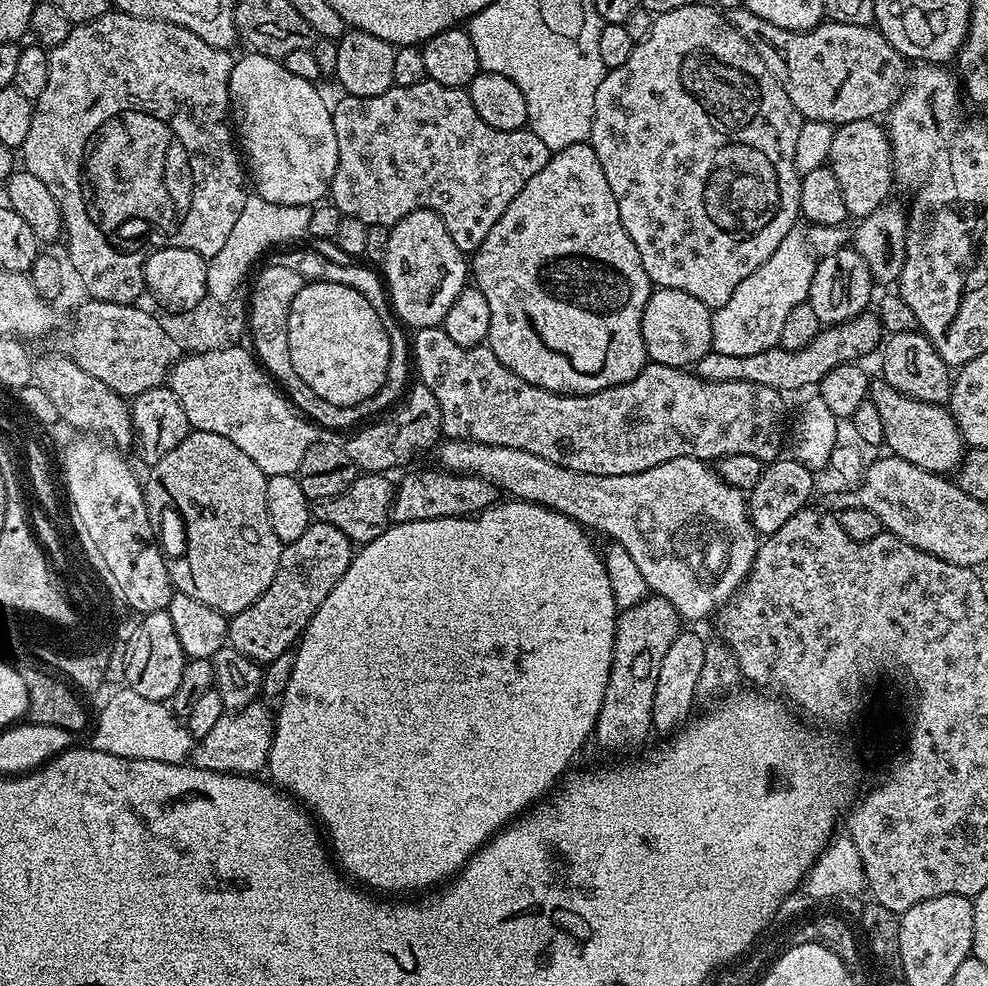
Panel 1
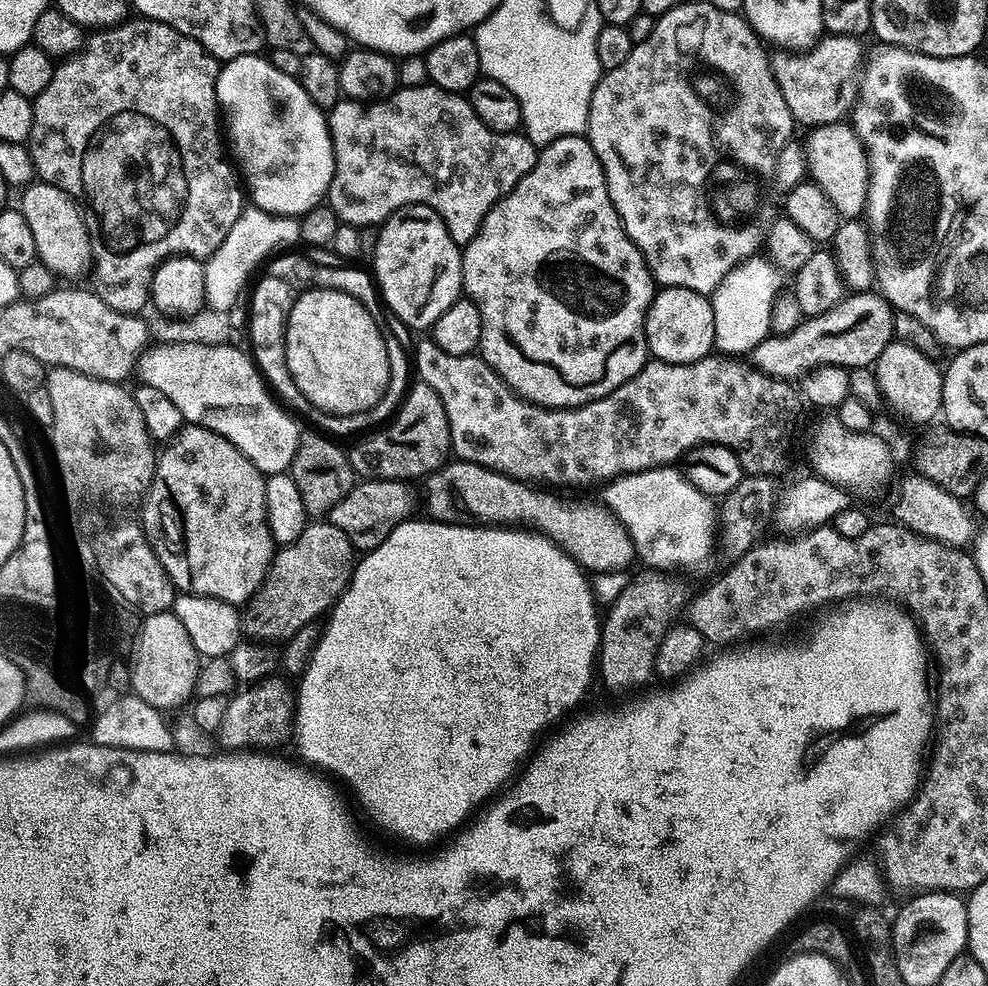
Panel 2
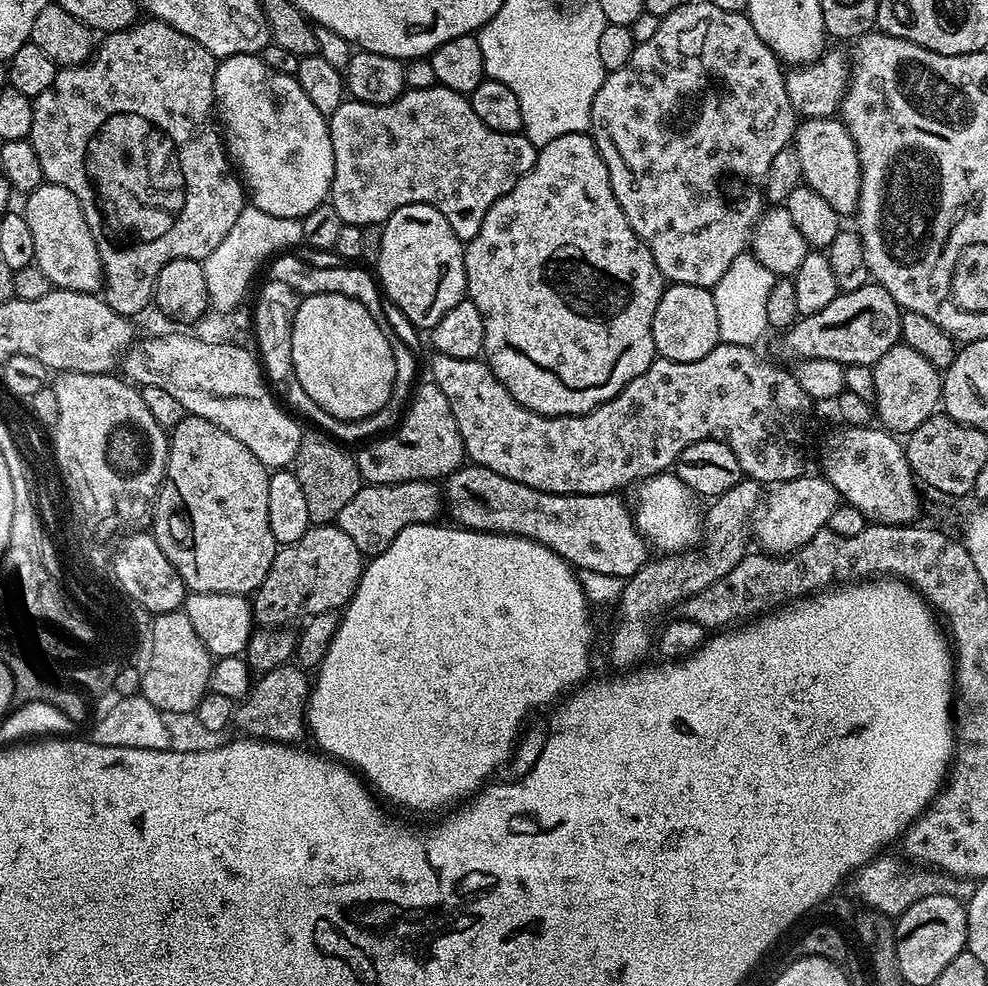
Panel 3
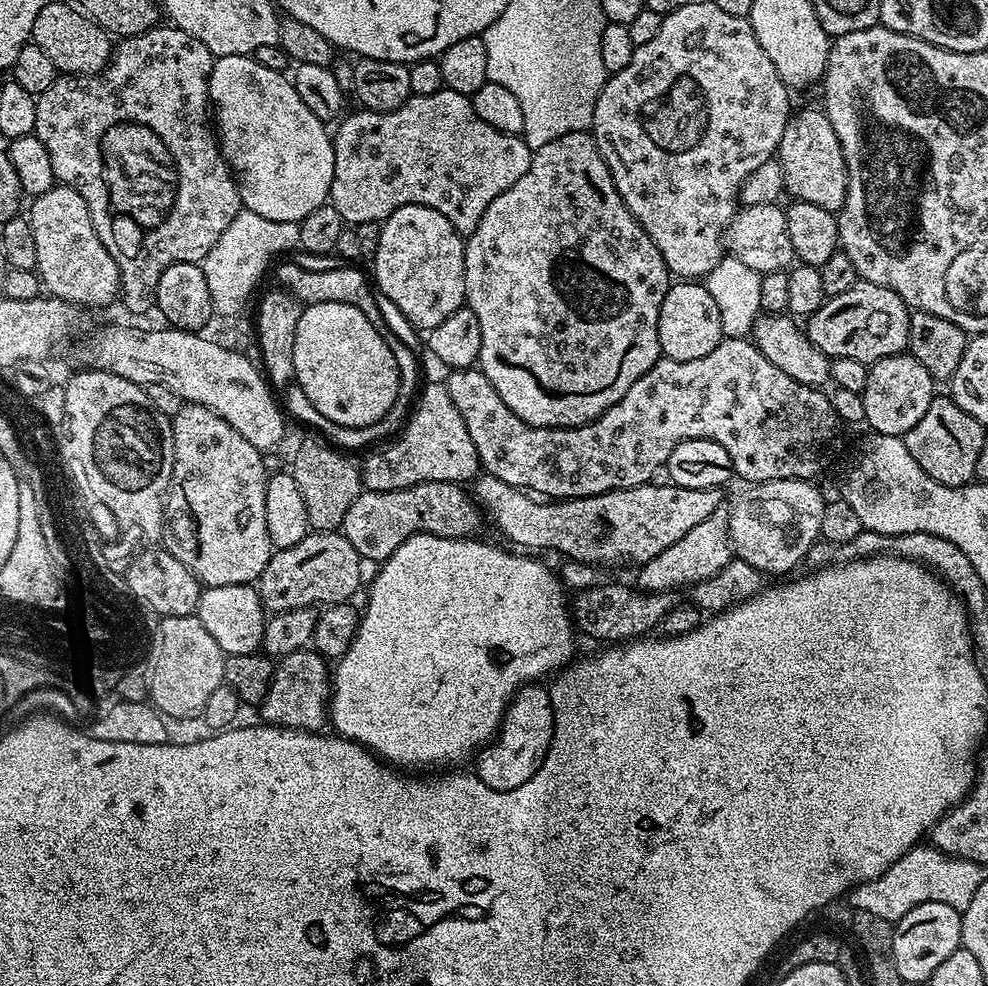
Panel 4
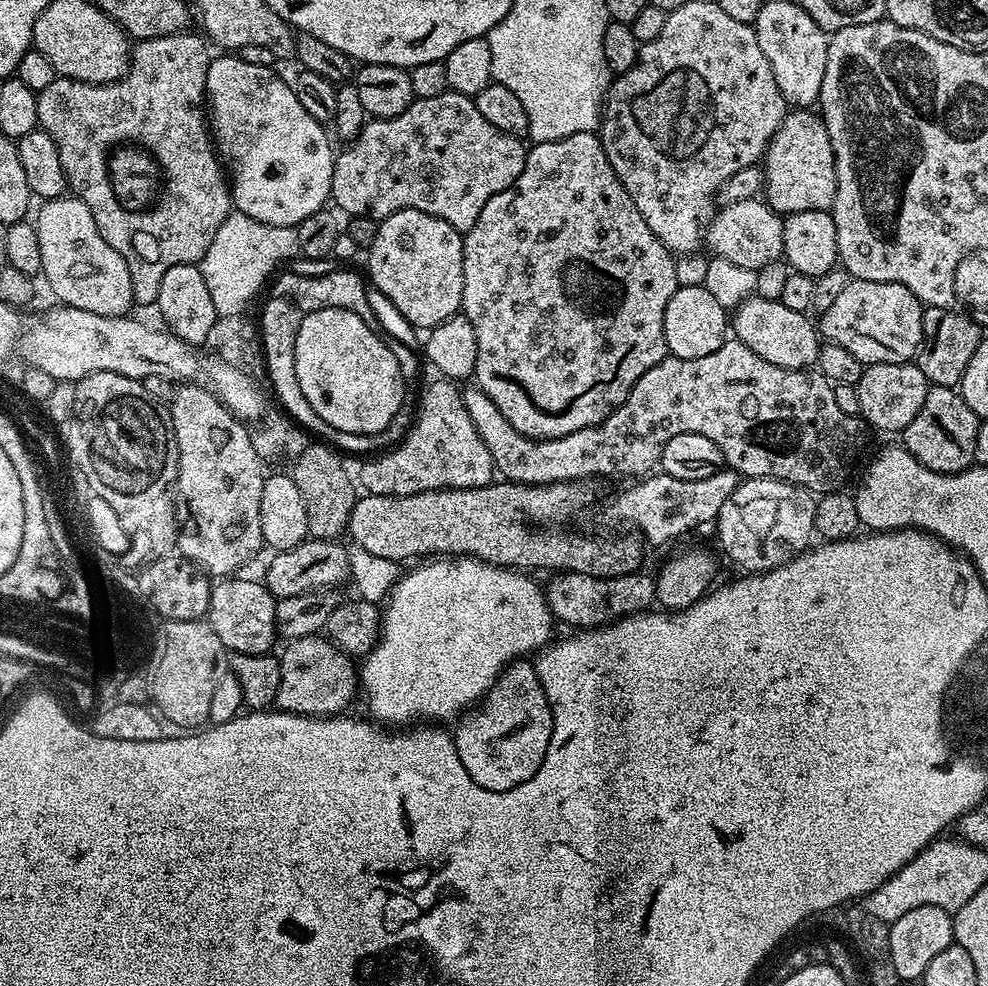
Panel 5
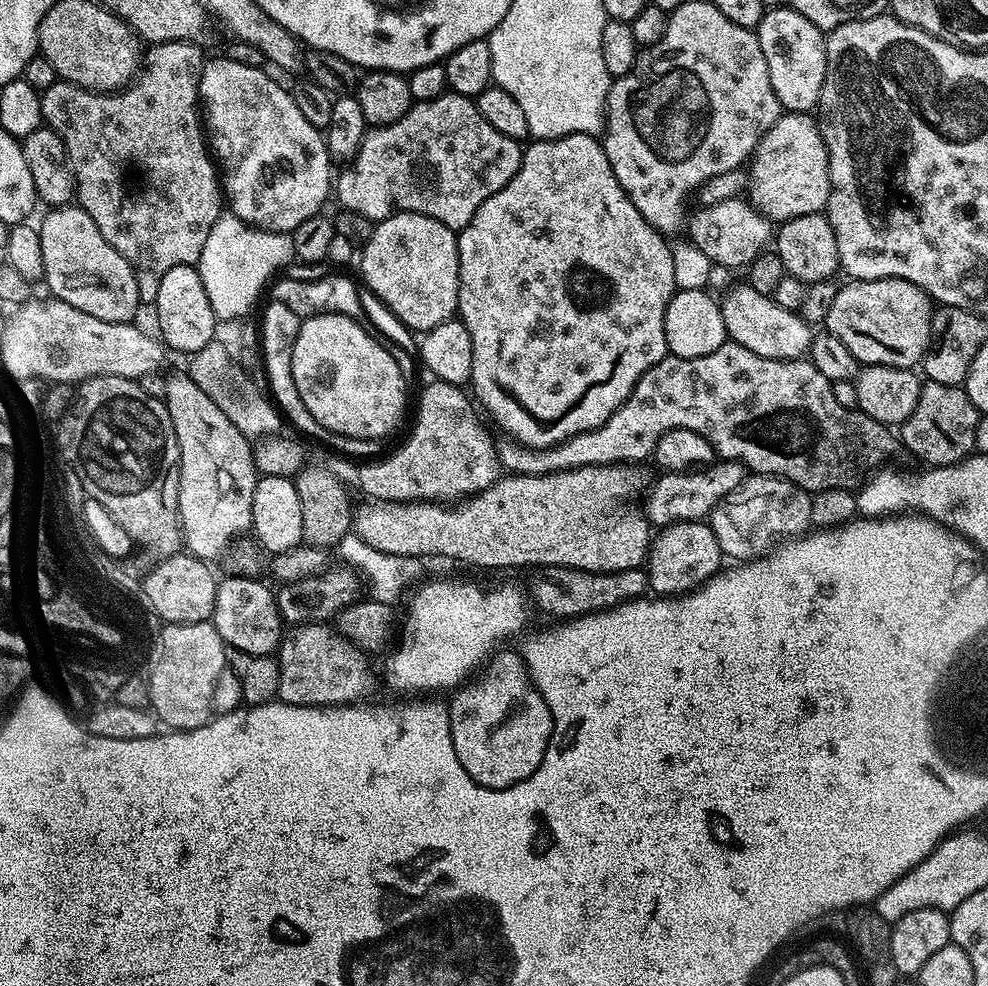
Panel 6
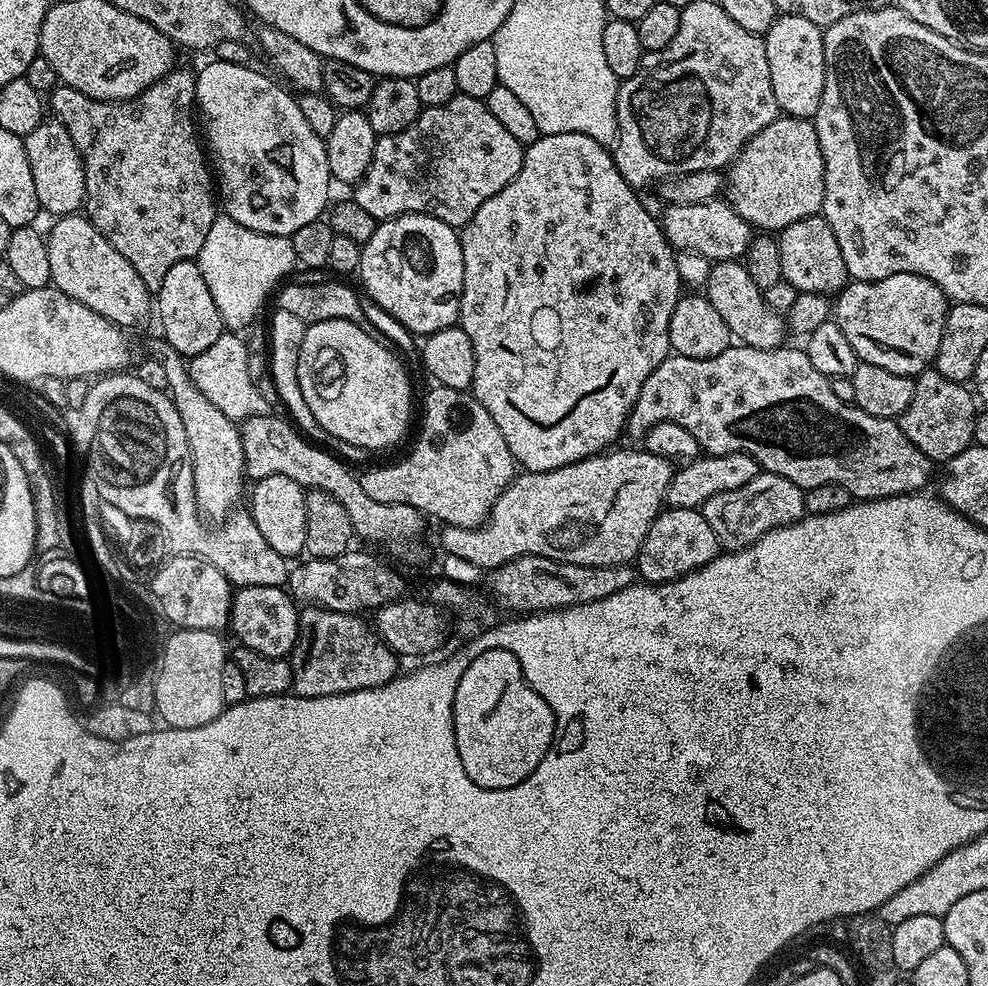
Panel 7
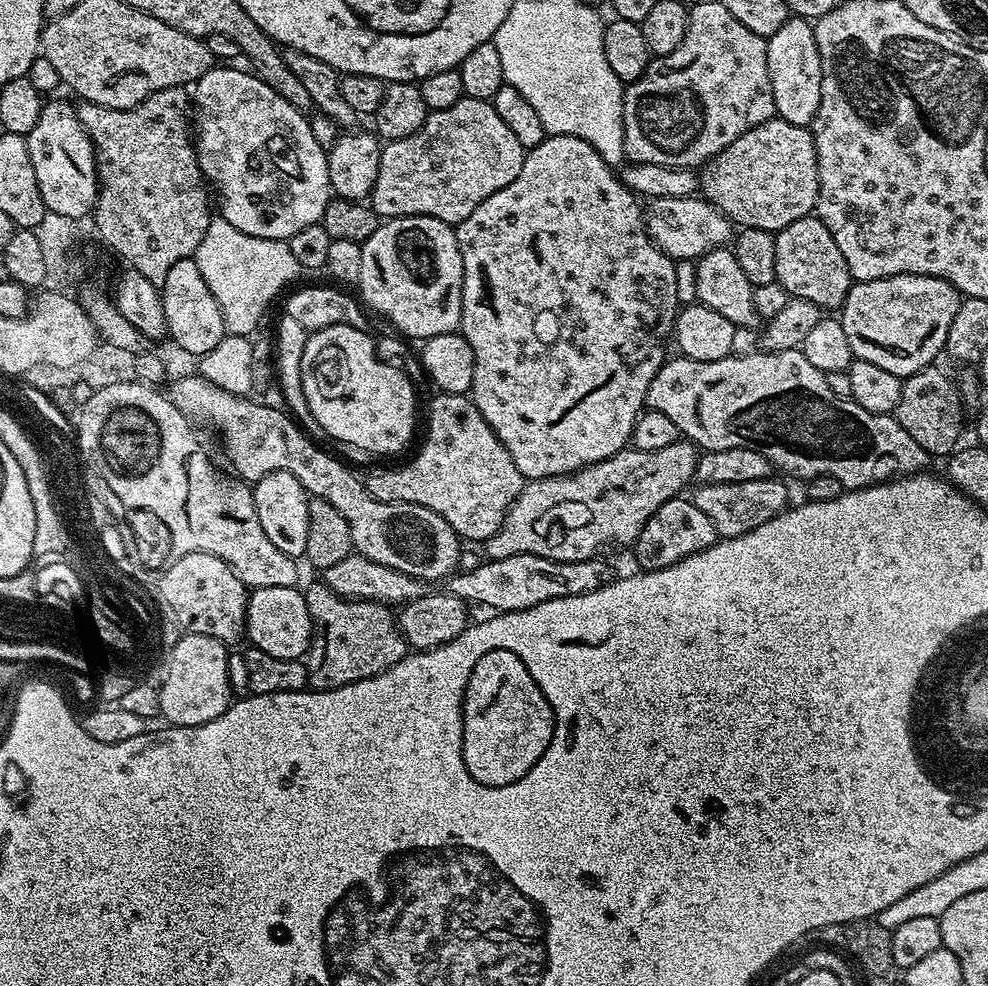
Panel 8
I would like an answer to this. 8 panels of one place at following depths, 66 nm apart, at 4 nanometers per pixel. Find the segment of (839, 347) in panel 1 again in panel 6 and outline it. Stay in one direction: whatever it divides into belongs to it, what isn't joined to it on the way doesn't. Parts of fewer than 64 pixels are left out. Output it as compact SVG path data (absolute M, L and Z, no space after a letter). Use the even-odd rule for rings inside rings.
M882 278L881 280L854 280L848 284L840 284L836 289L834 303L830 306L830 314L826 321L827 331L833 332L854 354L861 365L881 364L895 368L915 369L923 361L933 343L932 316L934 301L914 282L906 282L902 278Z

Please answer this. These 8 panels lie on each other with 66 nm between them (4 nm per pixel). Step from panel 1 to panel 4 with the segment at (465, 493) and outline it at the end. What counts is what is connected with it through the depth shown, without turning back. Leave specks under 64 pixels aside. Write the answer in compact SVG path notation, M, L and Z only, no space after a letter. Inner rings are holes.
M481 474L476 477L470 488L470 495L476 501L481 513L485 517L488 516L496 523L496 528L508 540L513 540L516 545L524 550L536 550L532 548L553 548L556 552L561 552L564 558L576 560L578 563L591 564L593 566L603 566L602 564L633 564L639 566L650 562L650 558L654 558L654 554L662 554L662 550L666 550L666 546L674 546L674 542L678 542L678 538L682 538L682 534L690 534L690 530L694 530L694 526L698 526L698 522L702 522L702 518L710 518L710 514L714 514L714 510L721 507L722 495L721 489L707 488L706 490L690 490L686 486L678 486L671 482L663 482L664 484L656 484L657 482L649 482L639 484L633 488L615 488L612 492L603 492L597 496L577 496L571 500L558 500L555 498L537 498L535 495L529 494L527 491L510 486L506 482L502 482L502 478L494 478L487 474Z

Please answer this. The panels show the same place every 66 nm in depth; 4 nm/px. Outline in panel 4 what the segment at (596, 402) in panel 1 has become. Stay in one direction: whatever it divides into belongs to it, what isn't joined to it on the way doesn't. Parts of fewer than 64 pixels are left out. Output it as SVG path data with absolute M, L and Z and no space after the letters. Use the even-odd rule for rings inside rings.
M725 338L720 341L718 346L714 346L714 350L710 350L710 354L705 354L703 358L690 358L690 362L660 359L653 368L646 370L646 374L642 374L642 378L638 378L638 382L634 382L634 386L630 386L630 390L626 390L626 394L617 404L610 406L610 410L606 410L589 424L580 424L576 428L543 428L522 422L522 418L518 418L518 414L514 414L514 410L510 410L510 406L506 406L506 402L502 402L502 398L498 398L498 390L494 390L494 386L490 386L490 378L486 378L486 374L481 372L479 367L453 368L447 375L448 393L454 406L458 406L458 414L462 414L462 422L466 422L466 431L470 433L470 439L474 442L474 450L478 450L481 469L487 475L502 478L502 482L521 490L527 490L540 498L571 500L577 496L597 496L603 492L612 492L615 488L633 488L639 484L649 483L655 477L652 475L659 468L661 471L667 465L670 450L674 450L674 446L678 446L678 442L694 438L718 442L718 446L722 446L726 449L726 454L730 454L733 473L739 479L741 476L742 479L748 480L744 482L749 485L763 484L766 480L815 481L816 475L820 472L820 459L824 456L824 447L831 442L832 435L835 434L836 427L838 427L836 411L827 391L824 392L819 387L811 388L790 378L790 374L782 374L782 370L778 370L778 366L774 366L774 362L770 362L770 358L762 355L748 338Z

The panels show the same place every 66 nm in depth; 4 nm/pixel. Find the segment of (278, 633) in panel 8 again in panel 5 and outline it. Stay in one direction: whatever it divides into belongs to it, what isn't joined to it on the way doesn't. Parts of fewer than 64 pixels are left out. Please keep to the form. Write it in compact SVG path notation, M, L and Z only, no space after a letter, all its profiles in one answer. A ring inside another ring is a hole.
M220 578L212 585L210 594L210 606L208 607L207 622L218 634L218 638L224 643L229 653L241 652L242 654L268 654L273 651L272 643L278 640L276 629L276 603L277 597L268 591L267 587L259 579L236 580L240 578Z

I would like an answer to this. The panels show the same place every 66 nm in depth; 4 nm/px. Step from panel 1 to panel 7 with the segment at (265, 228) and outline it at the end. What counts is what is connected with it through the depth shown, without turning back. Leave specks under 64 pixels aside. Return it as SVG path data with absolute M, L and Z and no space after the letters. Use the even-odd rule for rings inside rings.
M227 214L217 215L210 226L210 234L206 234L206 242L202 242L198 263L202 278L206 278L206 290L210 290L210 298L214 298L214 306L218 306L218 314L228 330L246 327L259 314L268 295L277 291L283 276L290 275L292 268L297 267L289 237L255 232L234 222Z

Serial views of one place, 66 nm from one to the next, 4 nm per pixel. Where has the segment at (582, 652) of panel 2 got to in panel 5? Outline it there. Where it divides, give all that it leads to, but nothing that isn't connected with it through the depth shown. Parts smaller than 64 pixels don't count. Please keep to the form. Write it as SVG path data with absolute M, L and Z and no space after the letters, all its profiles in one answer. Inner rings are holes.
M458 556L455 558L428 558L423 562L417 563L420 564L417 568L412 568L408 573L406 571L399 577L399 580L391 588L391 591L386 597L386 603L382 608L382 619L380 622L380 636L376 640L374 647L366 653L363 657L362 663L358 668L358 684L362 689L362 696L364 692L364 704L368 707L367 715L371 717L373 721L379 722L384 726L393 726L392 724L400 724L396 726L404 726L409 722L407 720L412 720L415 716L454 716L453 718L459 717L461 713L465 711L469 706L475 705L477 701L485 697L488 691L494 686L496 680L499 678L500 673L504 671L505 667L512 663L512 661L519 661L521 658L527 657L527 652L533 652L533 654L539 653L541 649L545 647L553 639L552 636L552 624L554 625L554 617L551 610L548 608L547 598L545 596L545 589L539 584L536 585L534 581L531 580L531 575L525 574L523 571L517 570L515 568L500 568L496 564L488 564L485 560L476 560L472 556Z

